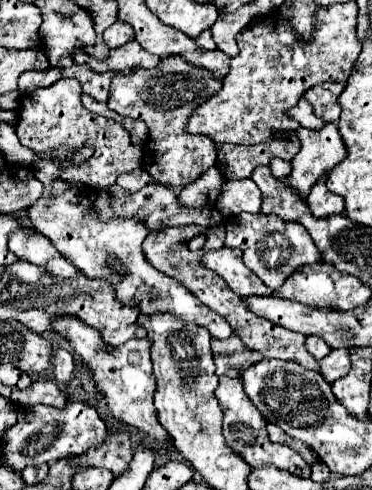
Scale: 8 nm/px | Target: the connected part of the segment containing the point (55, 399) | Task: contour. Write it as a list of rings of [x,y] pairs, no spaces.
[[[41,377],[41,379],[33,381],[23,391],[17,389],[17,403],[21,403],[21,405],[43,403],[43,405],[51,405],[51,407],[63,407],[65,401],[67,401],[67,397],[59,391],[55,381],[47,379],[47,377]]]

